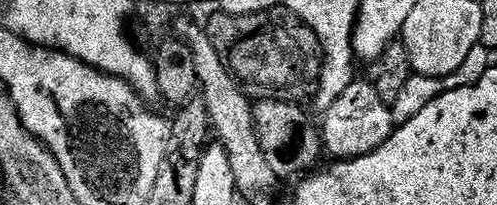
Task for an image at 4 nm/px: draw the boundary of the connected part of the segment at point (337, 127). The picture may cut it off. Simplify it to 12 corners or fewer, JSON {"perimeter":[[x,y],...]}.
{"perimeter":[[355,80],[321,115],[322,144],[338,160],[393,136],[390,106]]}

